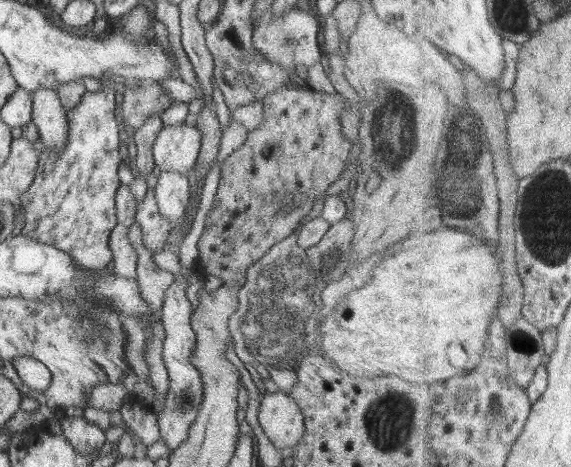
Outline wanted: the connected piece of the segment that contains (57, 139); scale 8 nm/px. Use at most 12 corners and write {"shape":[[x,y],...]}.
{"shape":[[56,90],[32,93],[32,119],[46,150],[62,150],[67,111]]}

